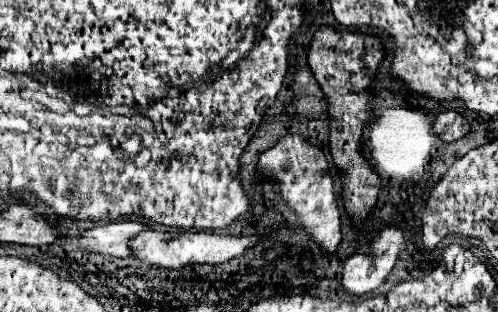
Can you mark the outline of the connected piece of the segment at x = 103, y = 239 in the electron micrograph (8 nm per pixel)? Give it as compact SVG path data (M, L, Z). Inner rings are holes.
M119 221L103 227L93 227L79 235L79 245L85 251L101 253L109 257L129 257L131 247L131 235L139 235L139 231L151 229L147 223L139 221Z

